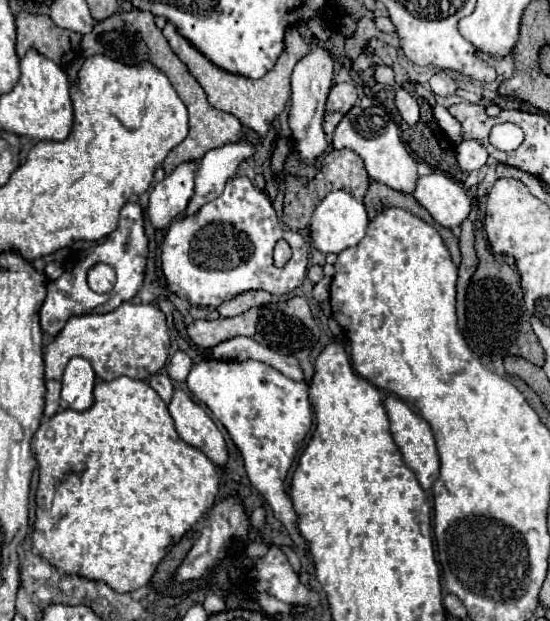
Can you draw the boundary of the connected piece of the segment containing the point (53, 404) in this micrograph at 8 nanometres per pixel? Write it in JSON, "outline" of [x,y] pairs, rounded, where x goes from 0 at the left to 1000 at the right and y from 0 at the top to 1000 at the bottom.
{"outline":[[[87,612],[84,615],[84,657],[80,657],[80,670],[91,673],[105,663],[109,654],[109,615],[105,612]]]}

